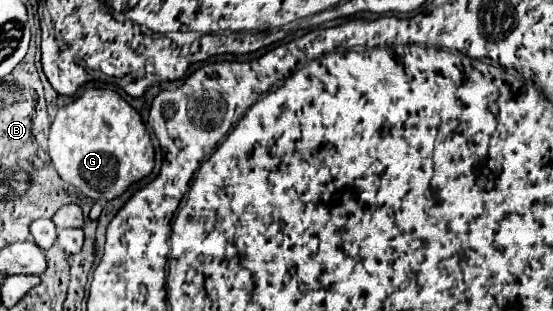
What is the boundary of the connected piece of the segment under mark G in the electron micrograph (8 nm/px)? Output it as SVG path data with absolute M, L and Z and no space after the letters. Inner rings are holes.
M87 88L79 98L59 108L49 134L49 156L57 174L91 200L113 200L131 184L147 178L155 166L155 150L141 116L113 90Z

